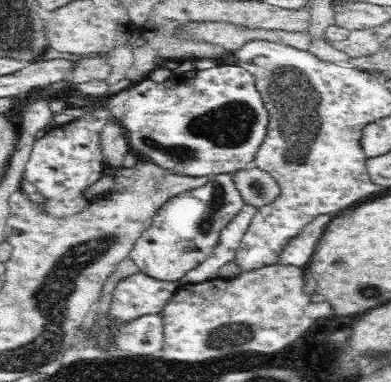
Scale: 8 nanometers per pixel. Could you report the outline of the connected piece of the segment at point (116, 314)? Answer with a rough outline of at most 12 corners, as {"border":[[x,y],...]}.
{"border":[[142,271],[113,289],[109,314],[120,322],[158,314],[182,281]]}

